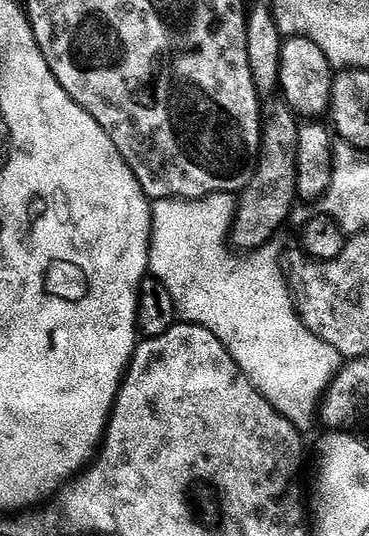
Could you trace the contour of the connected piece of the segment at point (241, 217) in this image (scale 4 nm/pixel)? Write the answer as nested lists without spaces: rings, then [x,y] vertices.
[[[279,102],[274,113],[269,113],[264,124],[264,151],[261,153],[254,174],[253,187],[241,197],[234,213],[234,226],[230,230],[229,243],[243,253],[267,247],[270,240],[282,228],[282,223],[299,199],[298,190],[298,129],[299,119],[285,102]]]

